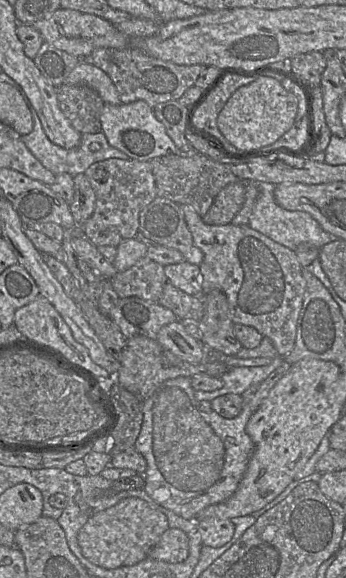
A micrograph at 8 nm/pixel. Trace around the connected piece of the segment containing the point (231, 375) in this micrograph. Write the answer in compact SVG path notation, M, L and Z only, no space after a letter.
M278 355L267 366L228 368L220 377L224 383L221 389L214 391L195 390L194 397L198 402L211 402L213 399L228 393L242 395L248 388L259 386L283 361L283 358Z

